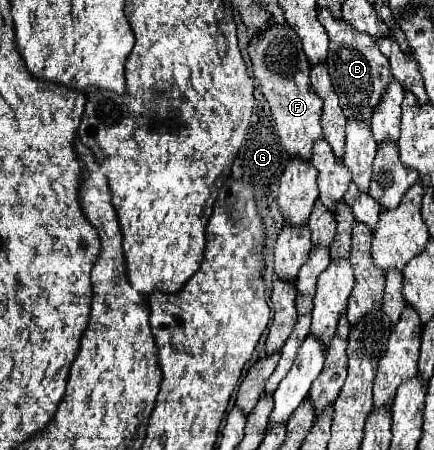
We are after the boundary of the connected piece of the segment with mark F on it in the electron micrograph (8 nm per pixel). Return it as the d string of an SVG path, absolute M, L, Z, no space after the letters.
M272 23L266 31L260 31L250 39L246 51L252 59L254 77L260 81L260 91L264 93L276 121L276 131L280 135L282 147L290 157L300 155L302 159L310 159L314 141L324 137L320 127L322 99L310 85L310 63L302 51L298 35L294 35L294 29L288 23L284 23L282 27Z

